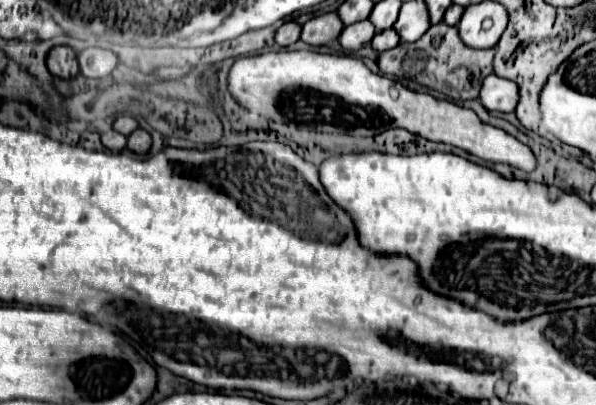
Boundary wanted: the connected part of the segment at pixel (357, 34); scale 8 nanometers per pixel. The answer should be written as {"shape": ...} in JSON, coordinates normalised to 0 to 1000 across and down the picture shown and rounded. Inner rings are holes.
{"shape":[[[602,52],[592,62],[582,62],[569,91],[569,106],[576,111],[576,121],[586,126],[599,126],[606,121],[612,106],[619,106],[629,86],[629,67],[622,62],[622,52]]]}

